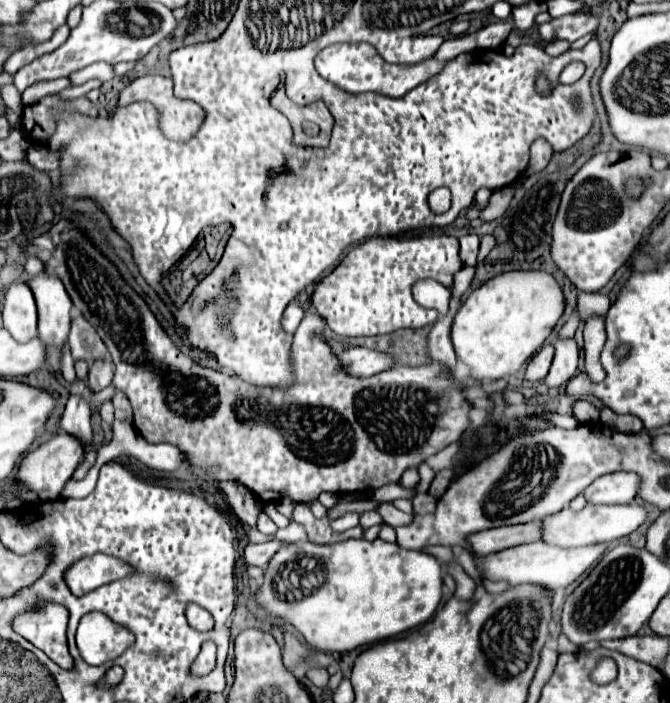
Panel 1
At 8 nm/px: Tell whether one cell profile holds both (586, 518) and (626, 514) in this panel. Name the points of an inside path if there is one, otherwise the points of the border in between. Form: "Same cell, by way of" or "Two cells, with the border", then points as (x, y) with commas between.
Same cell, by way of (606, 526)

